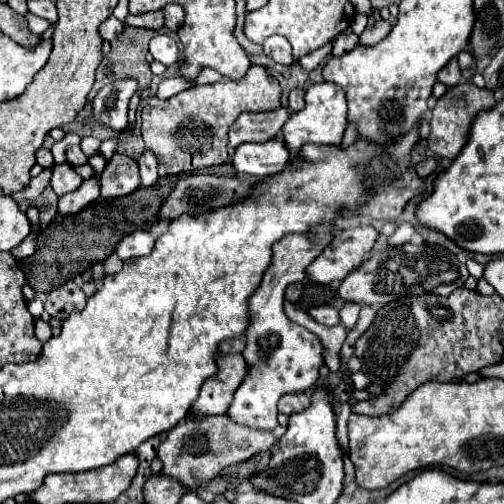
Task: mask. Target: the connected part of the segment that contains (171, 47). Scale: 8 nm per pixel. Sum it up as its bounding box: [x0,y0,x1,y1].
[150,34,180,68]

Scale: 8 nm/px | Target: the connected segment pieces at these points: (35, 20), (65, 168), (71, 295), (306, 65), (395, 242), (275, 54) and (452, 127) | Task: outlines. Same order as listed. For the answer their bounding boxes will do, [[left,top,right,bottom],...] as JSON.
[[26,12,52,34],[50,164,84,196],[44,282,86,320],[300,44,332,72],[388,222,416,246],[264,36,294,66],[428,82,496,160]]

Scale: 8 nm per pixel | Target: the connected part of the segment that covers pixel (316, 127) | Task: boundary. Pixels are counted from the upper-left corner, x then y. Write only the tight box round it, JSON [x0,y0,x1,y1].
[282,82,348,156]

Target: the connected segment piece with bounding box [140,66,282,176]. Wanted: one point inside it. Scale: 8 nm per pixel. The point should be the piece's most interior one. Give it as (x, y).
(189, 131)

